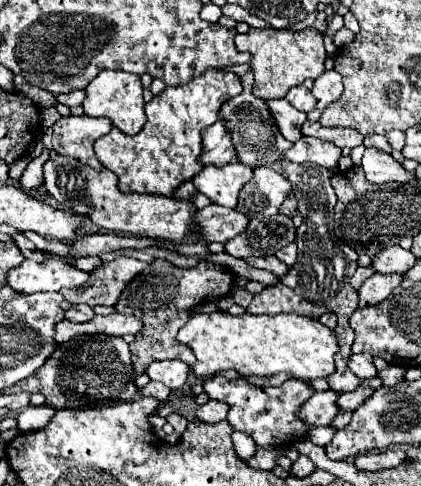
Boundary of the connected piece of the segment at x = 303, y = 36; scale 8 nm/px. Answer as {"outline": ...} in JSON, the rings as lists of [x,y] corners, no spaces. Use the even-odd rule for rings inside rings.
{"outline":[[[251,28],[247,34],[235,36],[235,46],[241,52],[249,52],[253,56],[251,62],[255,74],[253,94],[263,100],[285,98],[285,94],[293,86],[301,86],[307,78],[315,80],[325,72],[327,52],[323,44],[323,34],[313,28],[305,28],[301,32],[275,30],[275,28],[265,28],[265,30]]]}

